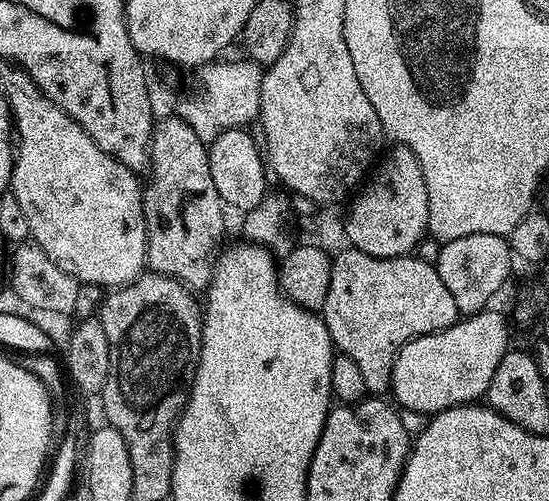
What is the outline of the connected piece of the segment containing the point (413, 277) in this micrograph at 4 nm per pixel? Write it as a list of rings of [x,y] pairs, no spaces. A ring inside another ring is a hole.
[[[350,247],[349,252],[341,252],[332,257],[331,282],[327,286],[327,298],[323,309],[323,319],[333,339],[334,349],[340,355],[352,358],[363,373],[365,391],[369,394],[385,394],[390,391],[389,383],[393,373],[393,363],[399,350],[408,340],[438,332],[456,324],[459,319],[459,305],[451,290],[443,284],[436,267],[420,255],[410,254],[399,257],[372,257]]]

